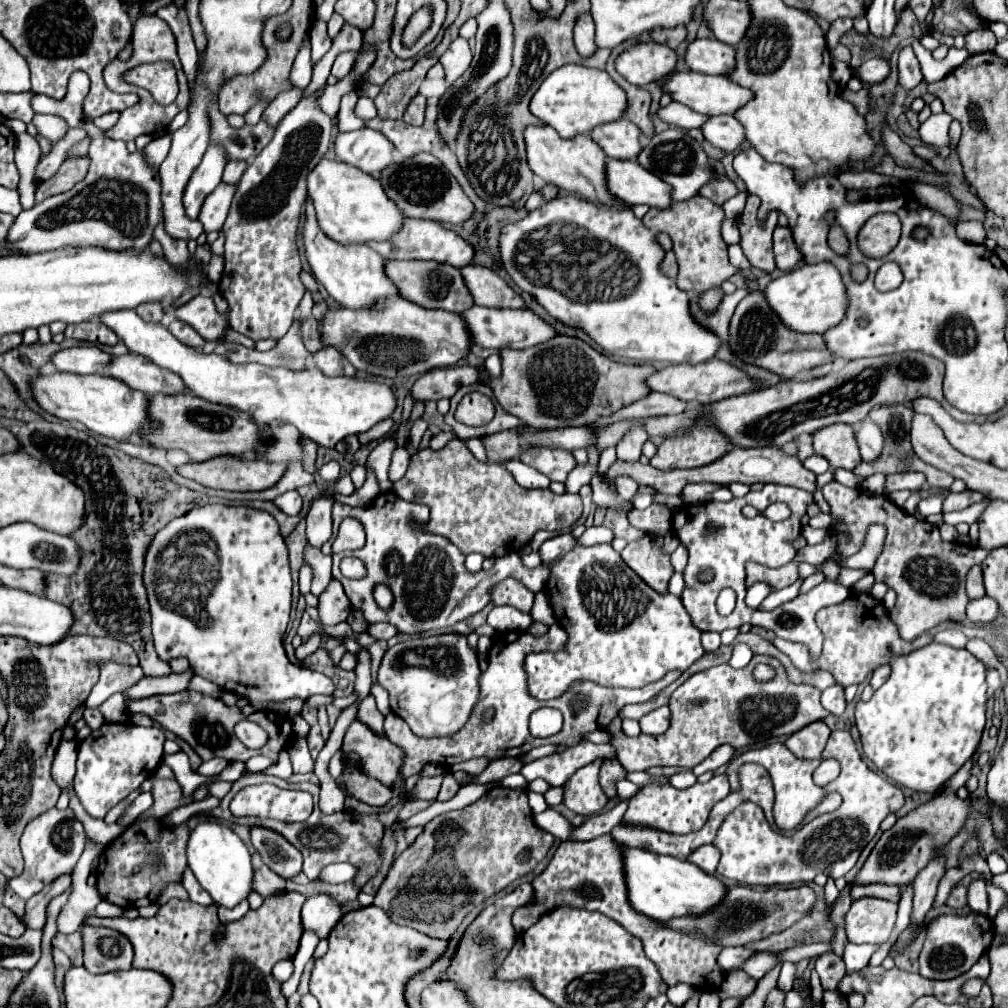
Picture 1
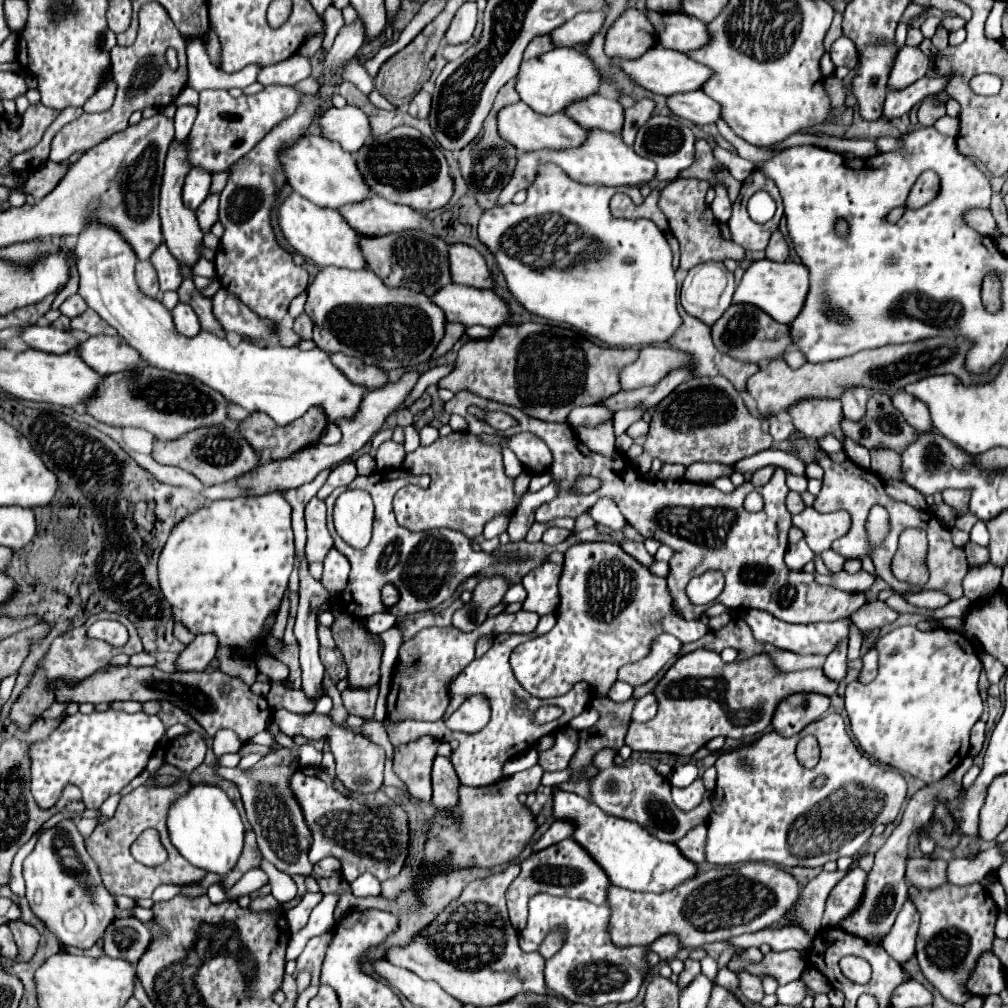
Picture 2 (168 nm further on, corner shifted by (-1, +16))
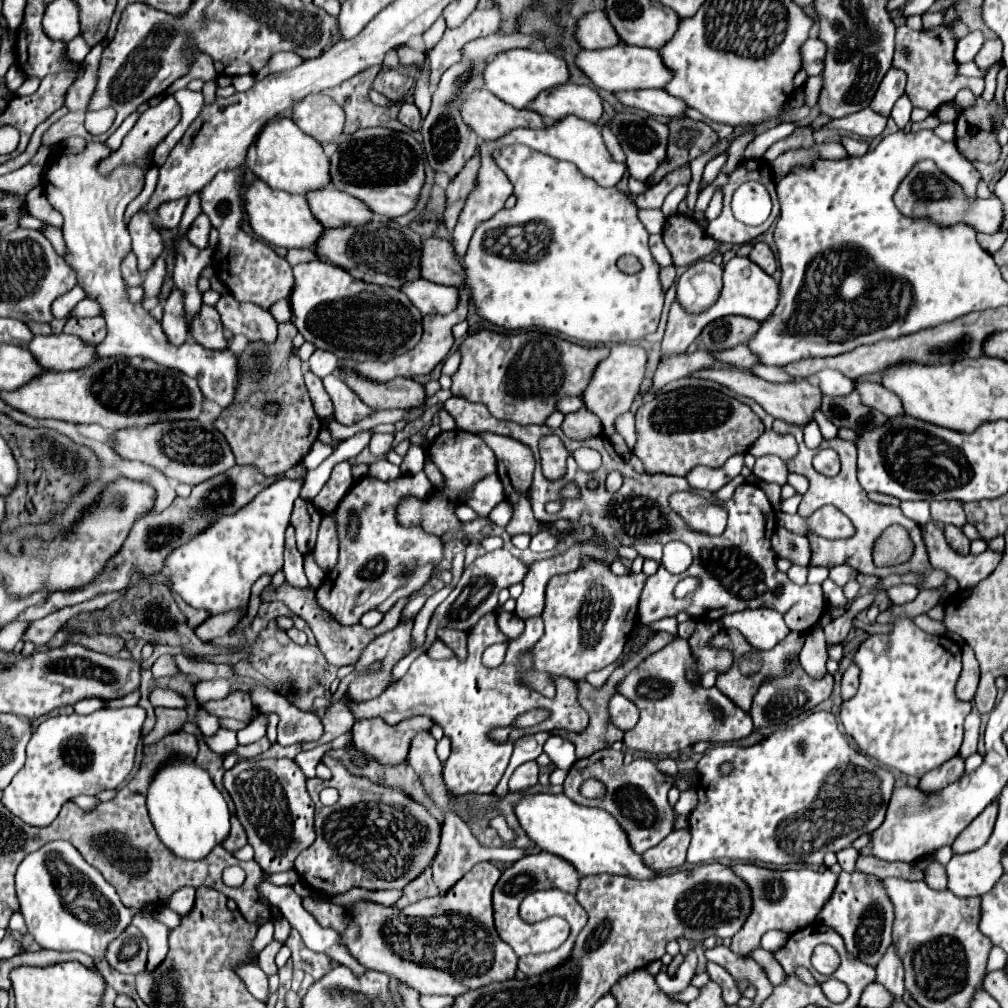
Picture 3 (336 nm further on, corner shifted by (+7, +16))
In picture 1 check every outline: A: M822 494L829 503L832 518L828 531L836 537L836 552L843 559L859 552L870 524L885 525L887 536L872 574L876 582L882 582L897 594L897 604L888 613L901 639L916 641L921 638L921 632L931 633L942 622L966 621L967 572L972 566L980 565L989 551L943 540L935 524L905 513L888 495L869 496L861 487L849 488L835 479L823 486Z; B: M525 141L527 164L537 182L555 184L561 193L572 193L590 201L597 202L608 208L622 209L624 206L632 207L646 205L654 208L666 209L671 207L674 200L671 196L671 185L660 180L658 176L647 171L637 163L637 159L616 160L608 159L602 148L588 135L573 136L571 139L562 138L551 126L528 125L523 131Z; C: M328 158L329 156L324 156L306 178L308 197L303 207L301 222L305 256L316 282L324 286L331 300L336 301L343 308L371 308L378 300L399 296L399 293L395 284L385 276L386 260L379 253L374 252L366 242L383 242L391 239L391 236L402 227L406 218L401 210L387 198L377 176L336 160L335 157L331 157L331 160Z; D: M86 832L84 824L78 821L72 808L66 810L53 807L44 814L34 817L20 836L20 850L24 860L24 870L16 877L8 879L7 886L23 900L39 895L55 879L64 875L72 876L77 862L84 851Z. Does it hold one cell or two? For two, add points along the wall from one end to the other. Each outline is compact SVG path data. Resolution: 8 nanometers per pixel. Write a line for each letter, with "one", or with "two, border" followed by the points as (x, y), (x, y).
A: one
B: two, border (608, 159), (605, 162), (606, 187), (613, 196), (625, 205)
C: two, border (308, 196), (314, 207), (317, 224), (329, 237), (341, 243), (365, 243)
D: one

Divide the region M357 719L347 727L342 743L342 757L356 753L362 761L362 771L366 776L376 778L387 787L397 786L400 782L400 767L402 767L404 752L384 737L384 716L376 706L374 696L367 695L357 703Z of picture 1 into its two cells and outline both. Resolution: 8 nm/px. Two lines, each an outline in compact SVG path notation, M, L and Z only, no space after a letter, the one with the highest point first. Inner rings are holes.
M367 695L359 703L357 703L357 719L360 723L366 725L366 727L371 728L372 731L377 732L379 735L384 735L383 725L384 716L379 712L376 706L376 701L374 696Z
M359 719L347 727L342 743L342 757L356 753L362 761L362 771L366 776L376 778L387 787L400 782L404 752L390 740L360 723Z

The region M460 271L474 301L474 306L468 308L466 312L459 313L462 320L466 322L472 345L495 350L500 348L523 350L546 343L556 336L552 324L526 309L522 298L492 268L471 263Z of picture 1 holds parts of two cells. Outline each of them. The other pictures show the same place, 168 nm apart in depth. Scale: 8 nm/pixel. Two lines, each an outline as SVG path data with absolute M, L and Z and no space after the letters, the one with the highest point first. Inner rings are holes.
M471 263L460 271L473 297L474 305L486 308L526 309L522 298L492 268Z
M474 305L466 312L460 312L459 316L466 322L472 345L476 344L481 348L523 350L530 346L546 343L556 336L552 324L528 309L486 308Z

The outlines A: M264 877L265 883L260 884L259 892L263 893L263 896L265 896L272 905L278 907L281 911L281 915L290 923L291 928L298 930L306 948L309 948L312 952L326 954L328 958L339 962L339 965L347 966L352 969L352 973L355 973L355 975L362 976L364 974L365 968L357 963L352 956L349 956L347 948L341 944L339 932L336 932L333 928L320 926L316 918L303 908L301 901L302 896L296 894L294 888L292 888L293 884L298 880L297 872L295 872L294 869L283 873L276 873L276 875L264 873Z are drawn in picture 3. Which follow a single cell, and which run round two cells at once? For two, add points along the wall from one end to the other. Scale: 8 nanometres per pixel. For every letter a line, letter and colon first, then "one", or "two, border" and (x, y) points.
A: two, border (265, 881), (269, 880), (273, 883), (291, 886)

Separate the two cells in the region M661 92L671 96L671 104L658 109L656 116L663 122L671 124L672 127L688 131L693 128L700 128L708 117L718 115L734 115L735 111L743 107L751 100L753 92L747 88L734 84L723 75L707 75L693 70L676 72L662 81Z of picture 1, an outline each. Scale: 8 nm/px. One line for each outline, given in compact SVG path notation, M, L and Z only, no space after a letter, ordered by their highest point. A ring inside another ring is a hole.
M685 70L685 72L673 71L662 83L661 92L671 96L672 102L684 104L689 109L699 113L699 115L708 117L734 115L735 111L743 107L753 96L751 90L743 88L739 84L734 84L726 76L701 74L693 72L693 70Z
M671 102L671 104L659 108L656 113L656 116L663 122L667 122L667 124L671 124L672 127L684 131L700 128L700 125L705 123L708 118L708 116L699 115L699 113L694 112L684 104L679 104L677 102Z

